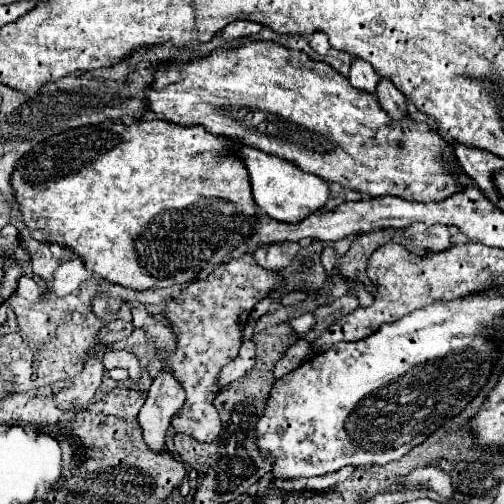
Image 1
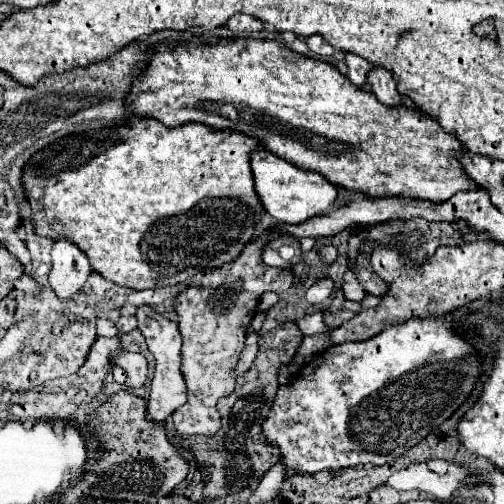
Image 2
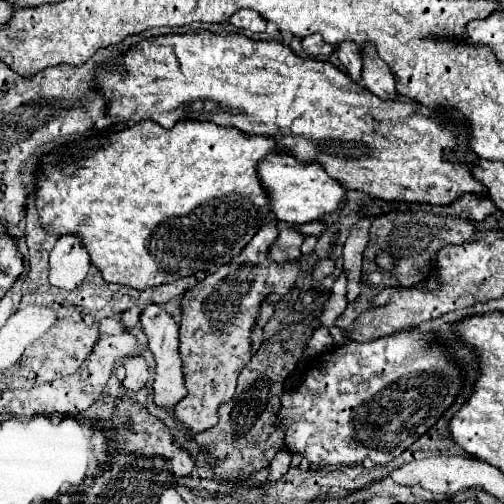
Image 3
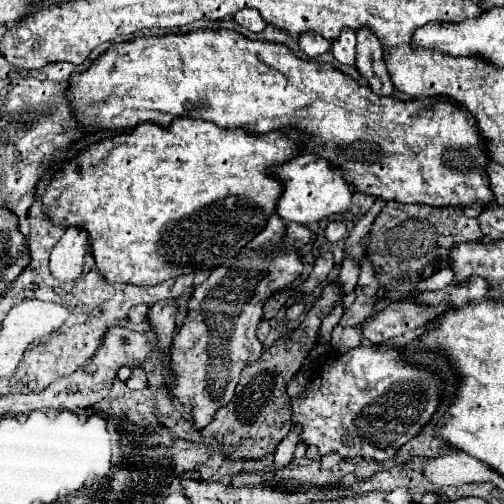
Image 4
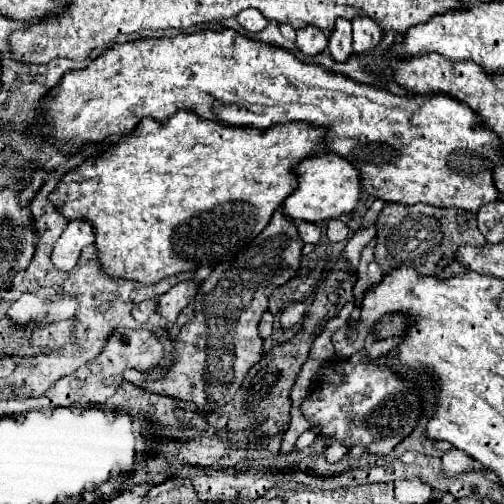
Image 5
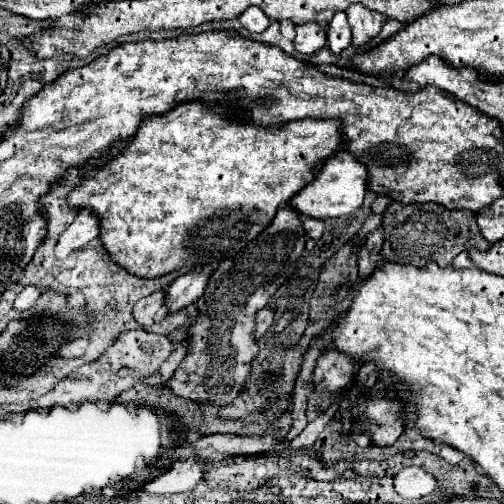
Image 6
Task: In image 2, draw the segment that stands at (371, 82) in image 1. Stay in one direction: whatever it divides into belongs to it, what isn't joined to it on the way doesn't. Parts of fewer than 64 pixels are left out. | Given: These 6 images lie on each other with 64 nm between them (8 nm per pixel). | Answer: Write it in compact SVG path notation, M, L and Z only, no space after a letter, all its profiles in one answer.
M344 52L344 62L348 66L348 78L356 86L366 84L366 72L370 70L370 62L364 60L362 56L356 56L352 52Z

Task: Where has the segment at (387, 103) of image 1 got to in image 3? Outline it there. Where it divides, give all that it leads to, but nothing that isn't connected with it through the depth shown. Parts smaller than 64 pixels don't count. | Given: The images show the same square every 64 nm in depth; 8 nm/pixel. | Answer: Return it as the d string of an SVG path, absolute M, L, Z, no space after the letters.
M364 42L362 48L362 58L364 58L364 68L362 68L362 80L364 86L376 94L382 100L394 100L396 98L396 88L394 88L394 78L390 68L378 58L376 46Z

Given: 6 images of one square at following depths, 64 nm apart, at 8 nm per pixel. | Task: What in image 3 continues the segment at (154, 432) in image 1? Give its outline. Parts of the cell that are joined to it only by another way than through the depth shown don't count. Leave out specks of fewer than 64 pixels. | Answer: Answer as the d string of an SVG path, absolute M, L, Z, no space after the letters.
M150 304L142 310L140 316L140 324L142 330L146 332L150 344L148 348L152 350L154 358L156 358L156 380L154 380L154 402L158 406L164 408L172 408L174 404L178 404L186 390L184 390L184 380L182 380L182 366L180 366L180 356L178 356L178 326L174 322L174 318L166 312L166 308L162 304Z

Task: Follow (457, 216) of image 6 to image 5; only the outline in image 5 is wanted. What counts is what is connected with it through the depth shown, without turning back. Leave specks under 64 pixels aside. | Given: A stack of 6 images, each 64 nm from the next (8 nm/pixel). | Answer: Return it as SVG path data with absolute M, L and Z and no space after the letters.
M388 202L380 212L378 220L378 244L376 244L376 262L384 272L396 266L412 266L422 276L430 276L434 272L442 272L454 258L460 244L484 246L486 238L480 234L476 226L476 214L458 210L458 208L436 208L430 204L394 204Z

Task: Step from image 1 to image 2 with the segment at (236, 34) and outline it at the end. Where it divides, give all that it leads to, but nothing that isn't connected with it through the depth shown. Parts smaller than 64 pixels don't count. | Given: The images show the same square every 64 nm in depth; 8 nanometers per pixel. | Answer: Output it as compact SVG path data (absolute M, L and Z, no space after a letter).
M236 14L228 20L226 24L232 32L260 32L264 28L264 22L256 20L254 16L248 16L248 14Z

